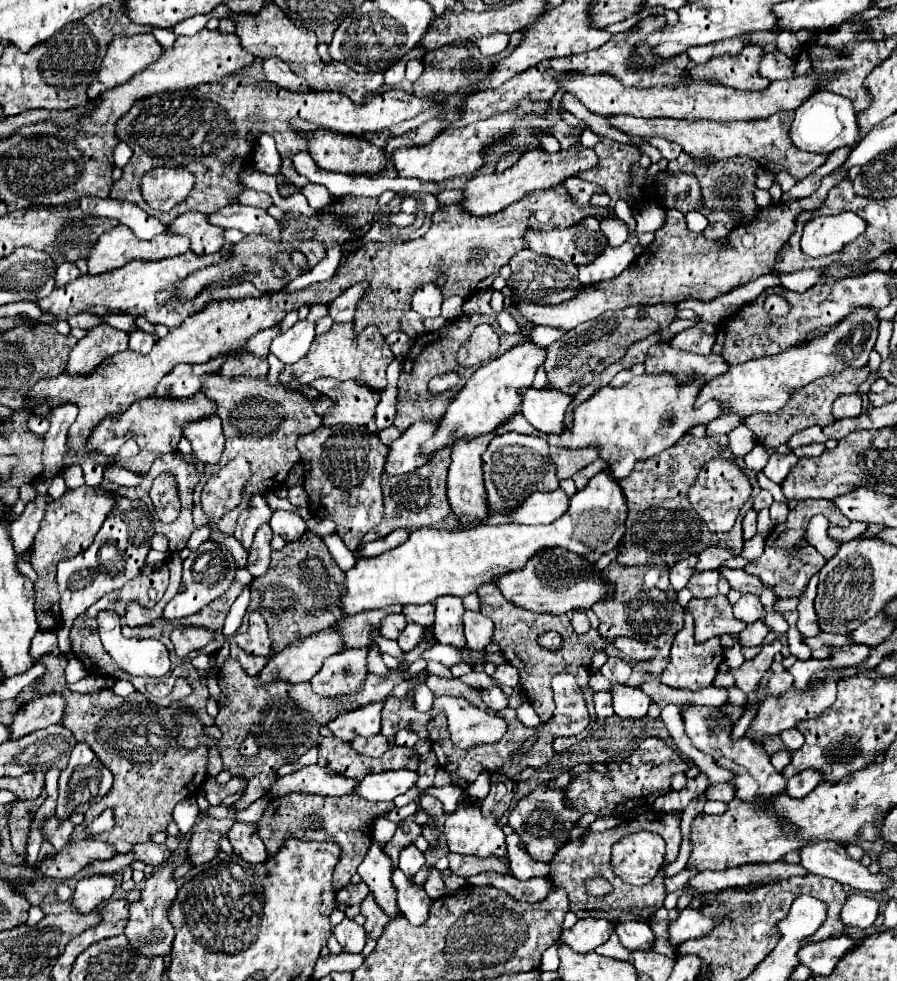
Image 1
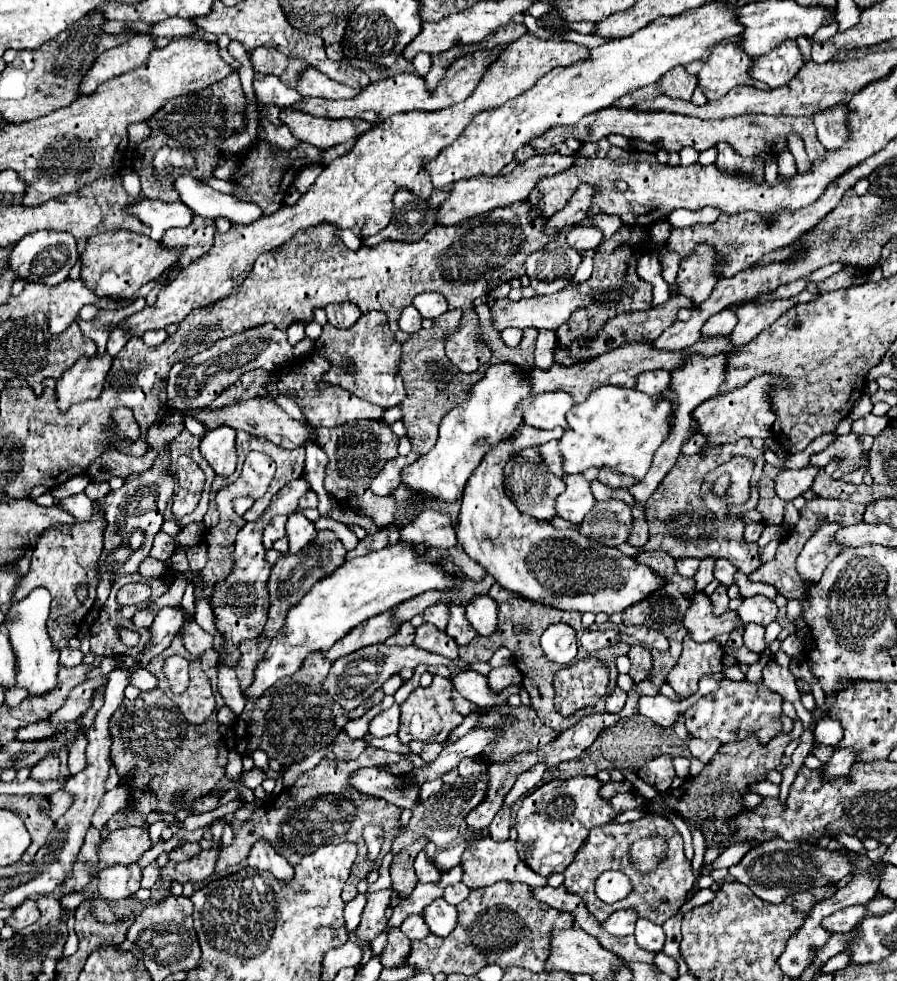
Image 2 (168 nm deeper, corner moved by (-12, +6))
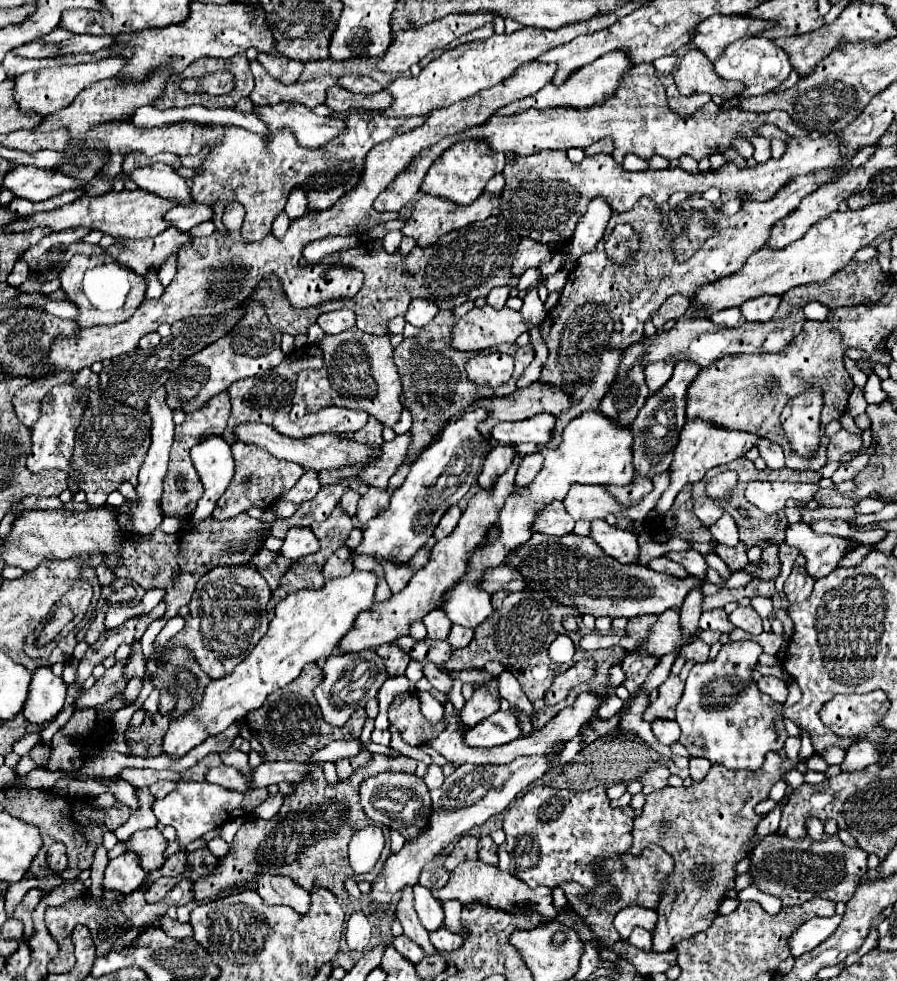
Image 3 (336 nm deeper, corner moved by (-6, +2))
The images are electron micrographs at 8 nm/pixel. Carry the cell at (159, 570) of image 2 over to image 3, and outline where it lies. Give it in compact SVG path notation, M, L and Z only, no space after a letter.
M102 562L96 568L96 575L101 585L109 586L116 579L116 575Z

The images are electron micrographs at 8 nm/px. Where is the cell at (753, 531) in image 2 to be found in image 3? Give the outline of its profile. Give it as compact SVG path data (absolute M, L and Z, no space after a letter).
M739 543L737 547L719 547L717 549L717 545L713 547L713 551L715 551L715 555L719 557L719 559L723 559L725 561L725 565L727 565L727 569L731 571L731 573L735 573L735 571L741 571L749 561L747 561L747 549Z

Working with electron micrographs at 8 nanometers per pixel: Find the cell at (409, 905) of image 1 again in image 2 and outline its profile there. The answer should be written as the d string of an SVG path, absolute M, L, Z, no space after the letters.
M435 899L431 905L427 905L423 909L423 917L431 933L439 937L447 937L447 933L451 933L457 925L457 911L445 899Z

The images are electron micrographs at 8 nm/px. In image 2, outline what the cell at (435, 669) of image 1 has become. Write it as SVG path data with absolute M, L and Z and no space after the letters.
M393 705L391 709L379 713L369 723L369 733L373 737L387 737L397 733L397 729L399 729L399 705Z

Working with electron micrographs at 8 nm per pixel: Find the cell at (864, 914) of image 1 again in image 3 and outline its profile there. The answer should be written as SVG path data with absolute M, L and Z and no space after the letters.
M841 915L833 917L815 917L811 921L805 921L797 927L793 937L789 937L789 949L793 957L799 957L803 953L813 951L819 943L823 943L829 935L835 933L835 929L841 923Z

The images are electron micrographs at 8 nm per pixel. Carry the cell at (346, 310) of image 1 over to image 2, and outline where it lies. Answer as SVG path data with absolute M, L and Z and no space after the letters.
M349 301L337 303L337 305L327 305L325 311L327 311L329 325L333 325L333 327L351 327L361 315L361 309Z

